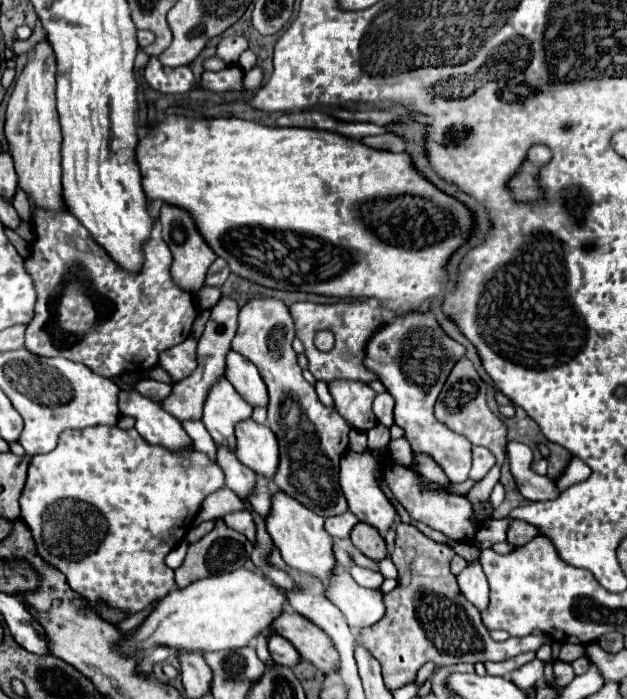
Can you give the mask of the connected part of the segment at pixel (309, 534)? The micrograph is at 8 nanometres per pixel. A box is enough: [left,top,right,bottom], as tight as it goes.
[266,490,336,580]

